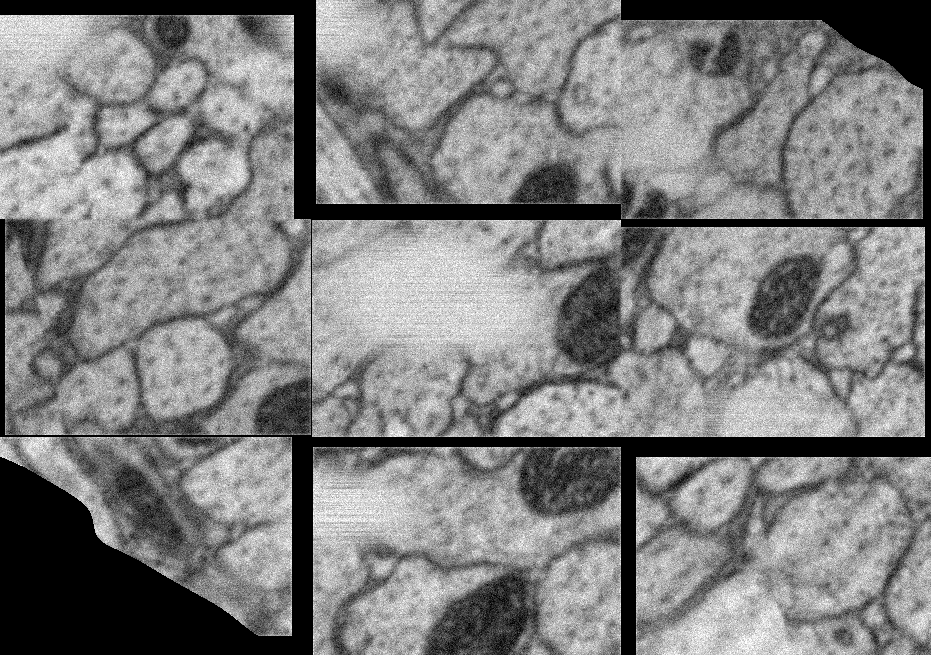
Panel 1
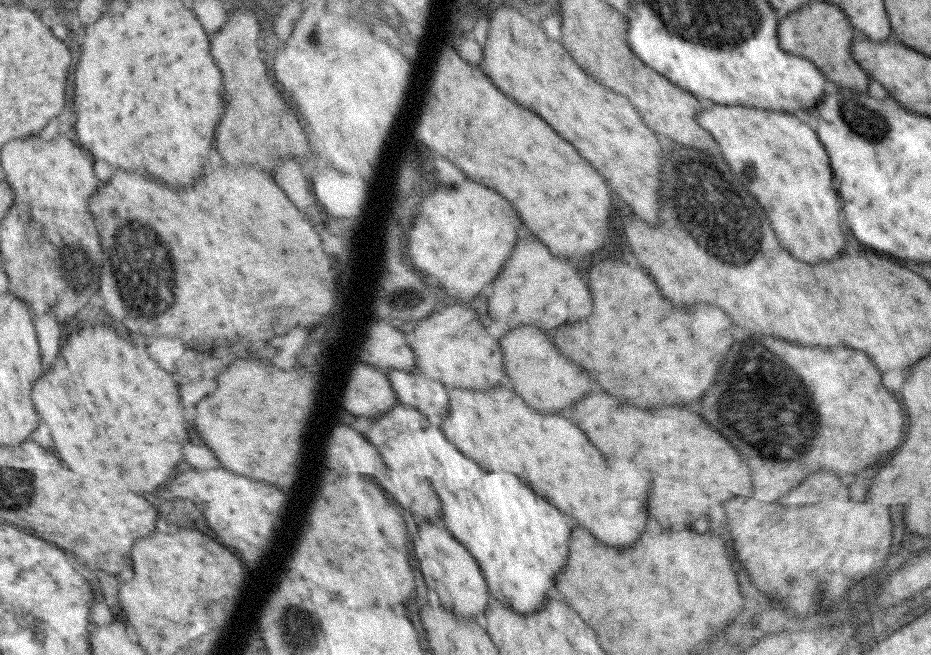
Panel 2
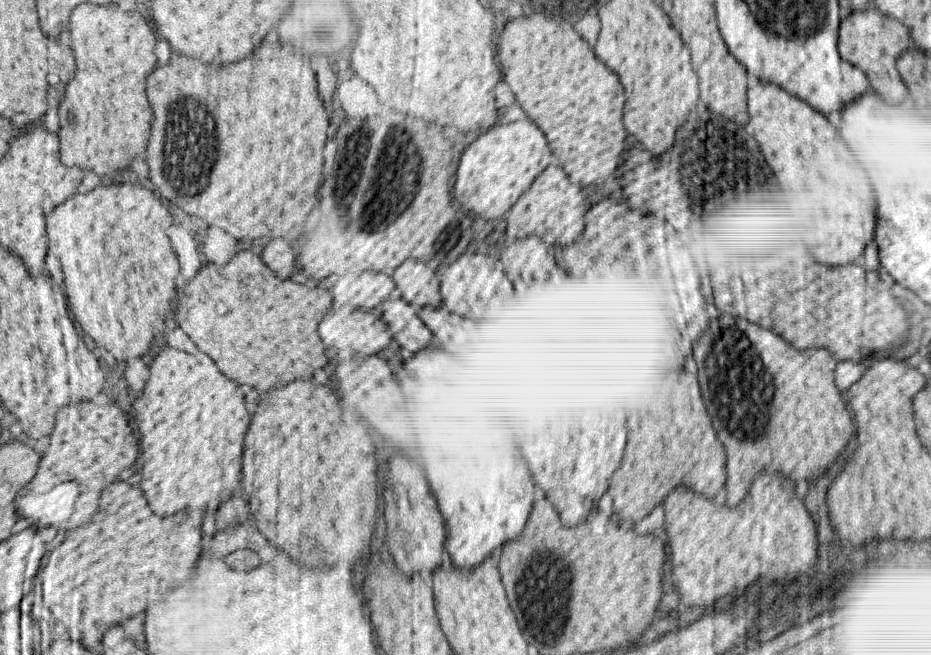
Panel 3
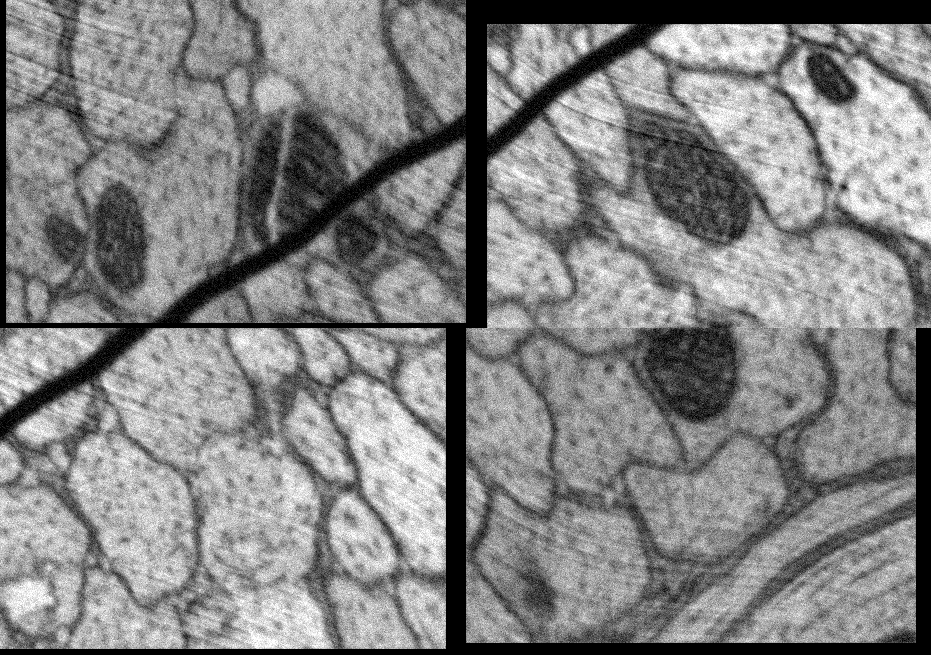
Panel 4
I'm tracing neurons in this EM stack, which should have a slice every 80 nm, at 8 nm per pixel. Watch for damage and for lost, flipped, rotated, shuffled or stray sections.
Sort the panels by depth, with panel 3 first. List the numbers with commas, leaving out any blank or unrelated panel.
3, 1, 4, 2

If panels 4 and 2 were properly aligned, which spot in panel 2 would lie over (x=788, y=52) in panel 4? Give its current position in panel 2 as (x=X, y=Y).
(x=815, y=85)

